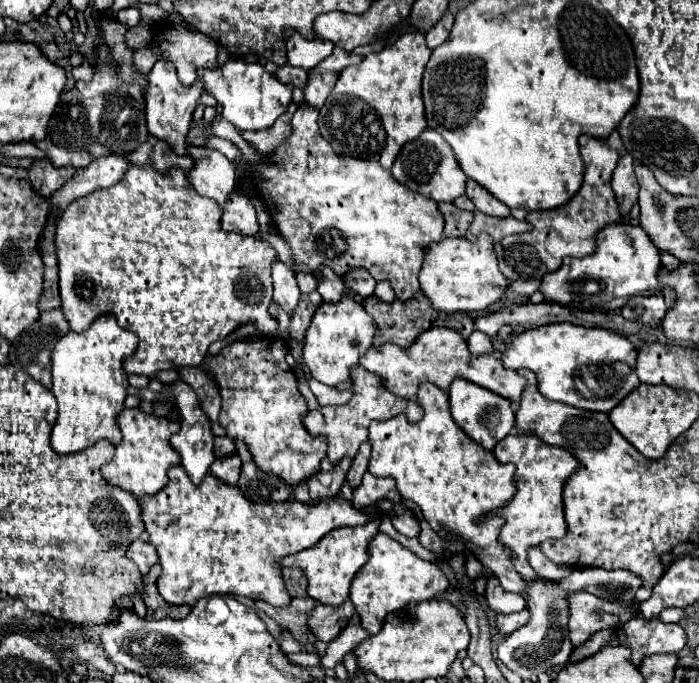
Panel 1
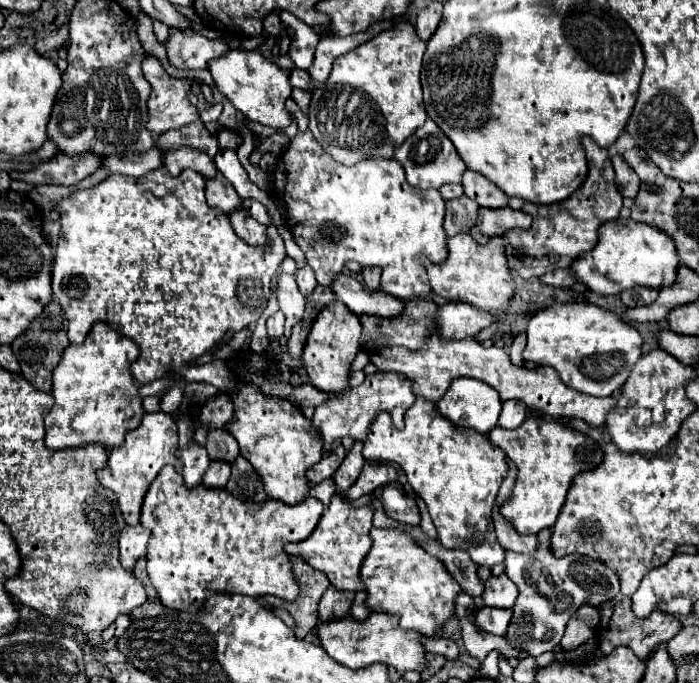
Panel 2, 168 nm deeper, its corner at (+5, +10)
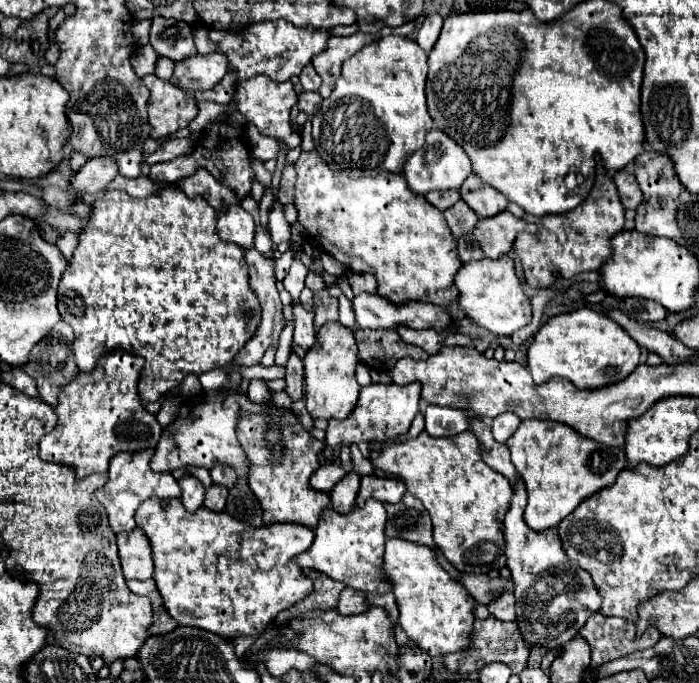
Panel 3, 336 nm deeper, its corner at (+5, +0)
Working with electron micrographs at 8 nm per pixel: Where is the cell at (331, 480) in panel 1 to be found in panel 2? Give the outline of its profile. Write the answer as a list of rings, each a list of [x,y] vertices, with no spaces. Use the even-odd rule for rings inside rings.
[[[330,454],[330,456],[322,458],[318,464],[314,464],[314,466],[306,472],[306,476],[308,476],[308,480],[310,480],[312,484],[318,484],[318,482],[330,478],[330,476],[336,472],[338,466],[340,466],[340,458],[338,458],[336,454]]]

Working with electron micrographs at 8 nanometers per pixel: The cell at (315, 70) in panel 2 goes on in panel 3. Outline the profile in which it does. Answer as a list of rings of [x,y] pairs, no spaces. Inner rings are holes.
[[[356,32],[352,36],[332,36],[328,40],[328,46],[324,52],[320,52],[314,60],[312,66],[314,70],[320,74],[322,78],[322,86],[320,86],[320,94],[326,98],[330,96],[330,92],[334,90],[334,84],[340,76],[340,68],[342,62],[346,58],[350,58],[354,52],[358,52],[362,46],[366,46],[366,34],[364,32]]]

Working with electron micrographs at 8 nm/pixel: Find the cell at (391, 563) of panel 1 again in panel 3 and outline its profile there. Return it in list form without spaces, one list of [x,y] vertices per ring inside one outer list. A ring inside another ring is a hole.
[[[390,538],[386,540],[382,568],[384,568],[386,580],[392,584],[392,594],[400,610],[400,616],[398,616],[400,626],[410,640],[414,640],[430,656],[444,656],[444,654],[466,648],[466,644],[470,642],[470,632],[472,632],[472,622],[474,622],[474,614],[472,614],[474,598],[438,564],[432,548],[406,542],[402,538]]]

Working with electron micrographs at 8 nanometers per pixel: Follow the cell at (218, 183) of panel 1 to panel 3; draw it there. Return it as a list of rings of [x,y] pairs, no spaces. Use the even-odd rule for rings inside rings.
[[[228,204],[218,212],[216,232],[222,240],[240,244],[242,248],[252,248],[254,244],[254,218],[238,204]]]

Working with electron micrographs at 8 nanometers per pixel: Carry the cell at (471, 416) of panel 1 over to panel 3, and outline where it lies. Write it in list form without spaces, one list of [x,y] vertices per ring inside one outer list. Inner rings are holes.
[[[428,406],[424,412],[430,436],[456,436],[470,430],[470,410],[454,406]]]

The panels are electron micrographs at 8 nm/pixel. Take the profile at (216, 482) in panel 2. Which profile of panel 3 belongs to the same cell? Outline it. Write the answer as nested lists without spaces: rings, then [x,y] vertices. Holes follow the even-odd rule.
[[[212,484],[208,490],[206,490],[206,498],[204,498],[204,506],[208,510],[222,510],[224,504],[226,504],[226,496],[228,496],[228,488],[226,486],[220,486],[220,484]]]

